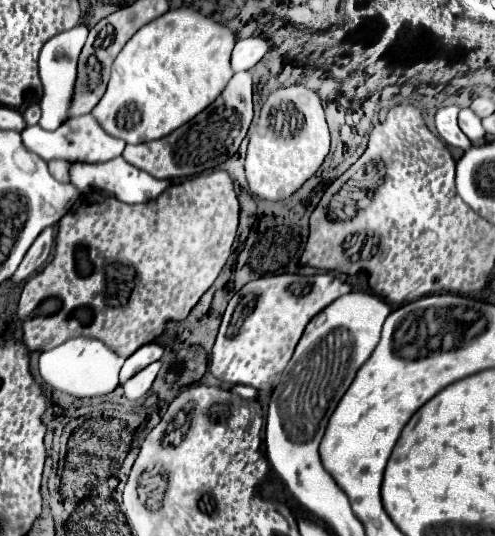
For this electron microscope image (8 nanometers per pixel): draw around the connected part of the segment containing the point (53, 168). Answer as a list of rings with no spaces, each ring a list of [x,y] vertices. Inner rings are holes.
[[[51,160],[51,162],[49,162],[49,172],[51,172],[59,182],[69,182],[69,162]]]

